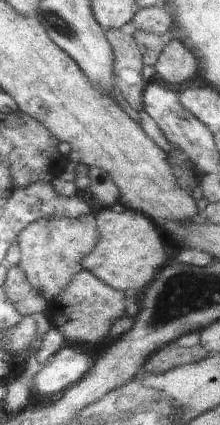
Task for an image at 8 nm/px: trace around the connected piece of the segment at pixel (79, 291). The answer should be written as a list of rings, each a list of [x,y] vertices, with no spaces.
[[[82,270],[74,276],[74,280],[62,293],[61,299],[46,306],[46,310],[49,310],[48,320],[52,328],[56,327],[61,330],[65,334],[68,344],[88,347],[90,344],[98,344],[102,338],[106,338],[112,322],[126,315],[124,300],[124,292],[112,290],[104,282],[100,282],[92,272]]]

